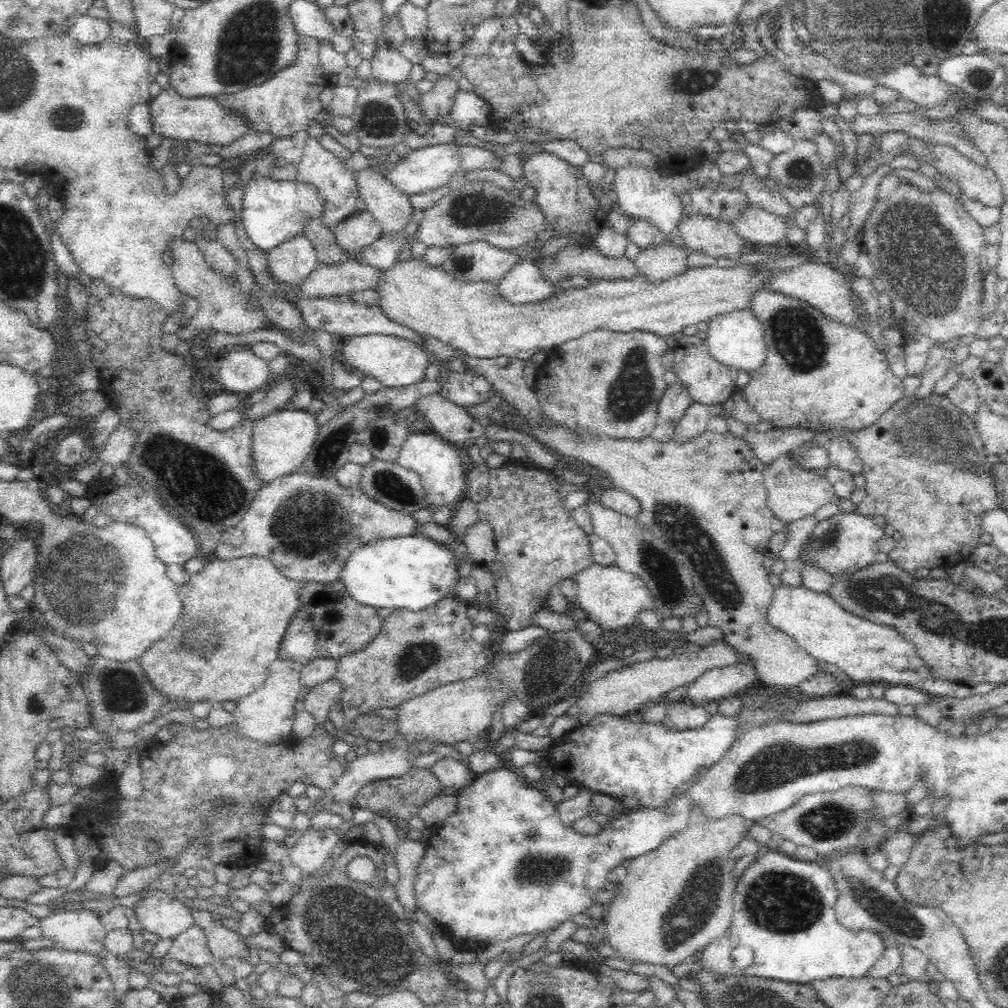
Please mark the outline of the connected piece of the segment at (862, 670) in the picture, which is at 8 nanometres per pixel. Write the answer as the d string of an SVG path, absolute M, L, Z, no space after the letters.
M784 583L780 584L780 586L776 586L773 588L773 595L771 596L770 602L766 607L766 612L764 613L764 619L766 623L773 627L778 631L782 631L786 633L789 637L792 637L800 648L804 649L810 656L813 656L817 662L829 662L834 666L837 666L842 672L844 672L847 679L852 679L857 684L864 683L880 683L884 682L886 686L891 685L902 685L909 686L914 688L920 688L919 683L920 680L933 679L933 676L929 674L924 661L918 656L917 650L913 644L910 644L907 640L902 638L894 628L891 628L889 625L878 625L861 618L861 616L856 616L851 612L848 612L845 608L842 608L842 605L837 603L837 600L834 600L833 597L828 595L828 593L819 593L810 590L806 585L785 585Z

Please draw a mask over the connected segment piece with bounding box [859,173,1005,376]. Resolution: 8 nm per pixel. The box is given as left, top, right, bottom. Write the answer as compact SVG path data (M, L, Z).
M893 173L882 177L876 193L876 203L859 236L877 274L884 278L885 294L888 294L891 301L888 324L890 328L898 328L902 333L902 350L909 376L921 376L925 372L932 348L963 336L976 336L978 340L990 342L1001 334L1005 315L999 311L992 312L990 316L982 314L984 279L979 253L985 245L983 229L966 211L963 201L955 199L944 190L934 188L924 192L906 178Z

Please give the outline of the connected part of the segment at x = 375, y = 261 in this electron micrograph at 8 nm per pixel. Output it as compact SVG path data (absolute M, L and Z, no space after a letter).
M413 210L407 223L399 231L384 234L374 244L360 250L360 254L355 259L385 271L392 268L398 262L402 248L413 239L414 232L418 230L418 224L424 215L425 210Z

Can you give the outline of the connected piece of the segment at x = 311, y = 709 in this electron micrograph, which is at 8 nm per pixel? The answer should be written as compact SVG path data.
M334 678L313 686L306 694L304 708L308 714L314 716L318 725L322 725L328 718L328 712L334 706L341 690L342 685Z

